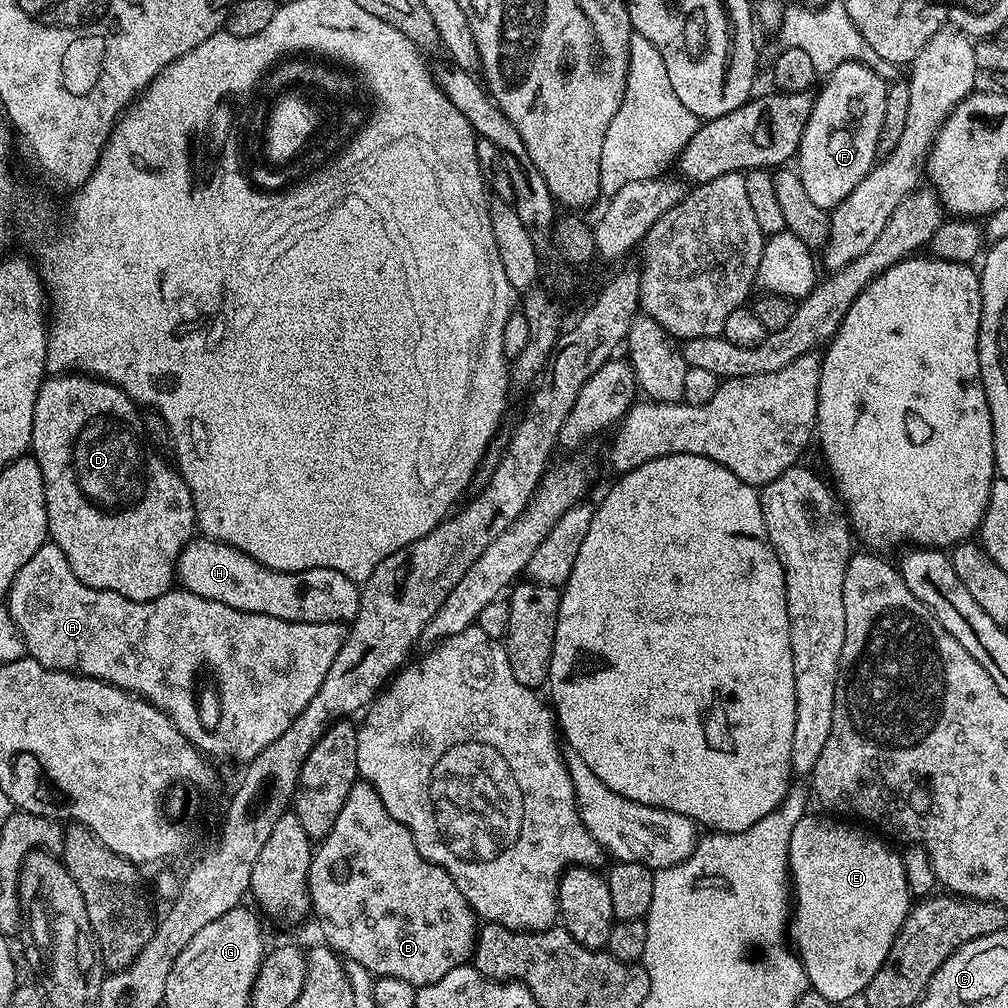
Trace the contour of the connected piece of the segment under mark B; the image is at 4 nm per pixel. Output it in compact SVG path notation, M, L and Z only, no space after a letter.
M358 782L352 787L350 794L346 794L346 802L342 802L342 810L339 811L338 818L334 818L334 826L330 830L330 834L326 834L324 839L315 845L308 871L308 897L312 899L311 915L314 920L316 916L317 922L320 923L320 932L324 935L321 936L323 943L344 960L353 960L366 966L366 970L370 970L373 977L402 978L402 982L410 982L418 989L430 982L438 982L438 978L442 978L442 974L450 974L450 970L463 968L471 961L478 931L476 913L466 902L462 890L458 890L458 886L454 886L454 878L450 878L450 874L446 874L446 870L442 870L442 866L422 858L422 854L416 849L416 843L410 830L391 816L386 810L386 806L382 806L382 800L378 798L372 784Z

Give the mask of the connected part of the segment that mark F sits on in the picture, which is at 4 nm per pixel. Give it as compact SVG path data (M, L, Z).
M847 61L838 65L832 72L827 73L824 89L815 93L812 101L812 113L806 122L806 130L802 134L802 142L798 153L798 171L802 178L802 187L806 190L810 202L814 206L831 210L837 208L866 178L866 174L872 169L873 164L877 163L878 138L882 134L882 118L886 115L886 90L888 84L878 76L871 68L858 61Z

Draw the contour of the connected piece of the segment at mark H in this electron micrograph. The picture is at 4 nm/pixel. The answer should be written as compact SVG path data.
M193 538L176 563L176 580L185 592L234 606L234 610L266 614L286 622L347 625L358 614L361 585L338 570L315 568L301 572L276 572L250 554L220 540Z

